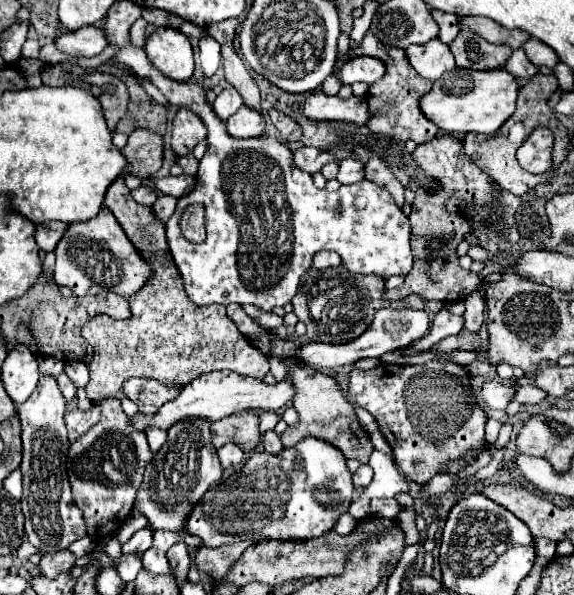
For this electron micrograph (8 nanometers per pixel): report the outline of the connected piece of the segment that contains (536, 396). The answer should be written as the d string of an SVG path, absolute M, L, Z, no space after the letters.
M518 385L516 387L516 395L514 395L514 401L516 403L522 403L522 405L532 405L532 403L538 403L542 401L542 389L534 387L534 385Z

